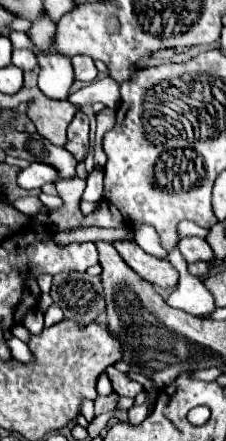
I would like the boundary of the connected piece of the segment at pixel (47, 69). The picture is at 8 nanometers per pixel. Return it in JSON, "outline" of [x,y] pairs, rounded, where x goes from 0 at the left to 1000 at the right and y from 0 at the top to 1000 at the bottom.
{"outline":[[[164,120],[173,134],[173,202],[217,224],[296,224],[305,197],[323,188],[314,134],[243,120]]]}

